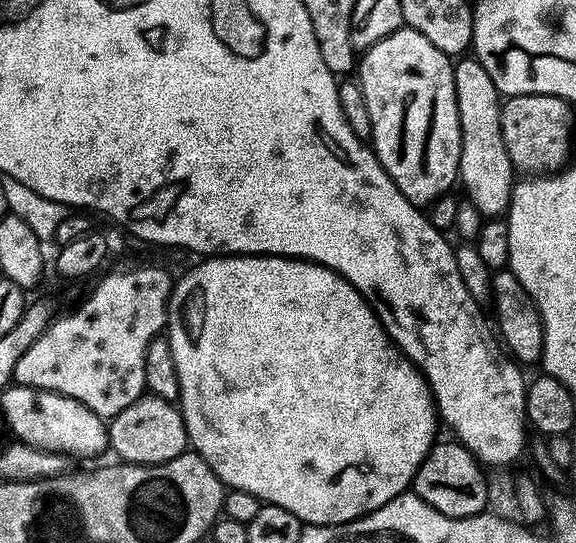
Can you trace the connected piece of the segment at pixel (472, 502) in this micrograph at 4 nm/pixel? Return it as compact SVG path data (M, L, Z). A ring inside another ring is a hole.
M437 442L413 475L411 488L419 498L423 498L423 502L427 502L427 506L439 510L439 514L447 518L462 520L468 516L479 516L486 511L488 502L487 476L481 471L482 465L462 444Z

